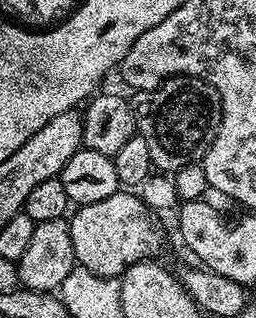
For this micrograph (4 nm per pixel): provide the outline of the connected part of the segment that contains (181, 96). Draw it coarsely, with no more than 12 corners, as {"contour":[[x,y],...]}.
{"contour":[[199,77],[136,92],[138,136],[164,175],[202,162],[221,127]]}

